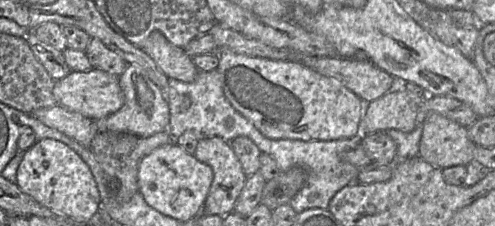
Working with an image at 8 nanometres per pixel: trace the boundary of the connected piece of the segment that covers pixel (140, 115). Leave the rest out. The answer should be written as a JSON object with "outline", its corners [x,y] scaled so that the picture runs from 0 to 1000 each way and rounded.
{"outline":[[[259,283],[238,345],[251,425],[251,460],[236,496],[192,535],[198,584],[244,584],[301,606],[337,580],[343,527],[339,451],[297,323],[279,288]]]}

